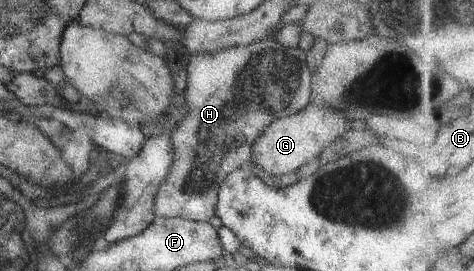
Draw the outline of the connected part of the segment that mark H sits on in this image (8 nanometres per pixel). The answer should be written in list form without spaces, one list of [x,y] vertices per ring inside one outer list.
[[[258,39],[248,46],[230,47],[216,54],[204,54],[203,57],[192,56],[187,67],[187,86],[183,92],[184,118],[170,135],[173,161],[155,196],[155,216],[209,221],[215,215],[221,182],[228,173],[250,163],[255,140],[272,121],[296,114],[311,102],[311,73],[307,51],[299,46],[285,48],[276,39]]]

